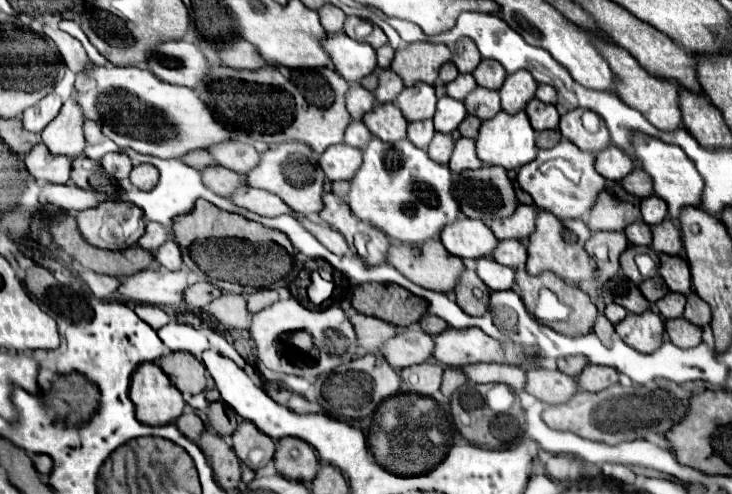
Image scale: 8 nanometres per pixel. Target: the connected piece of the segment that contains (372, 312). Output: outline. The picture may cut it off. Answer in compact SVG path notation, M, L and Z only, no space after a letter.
M359 284L353 290L353 308L395 326L409 326L427 312L427 300L395 284Z

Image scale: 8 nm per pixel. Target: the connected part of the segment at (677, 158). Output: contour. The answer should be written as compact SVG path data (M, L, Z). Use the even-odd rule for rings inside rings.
M635 134L633 150L635 150L635 156L641 162L643 170L647 170L647 174L653 178L655 194L667 202L669 214L673 218L679 218L679 210L683 206L691 206L691 204L699 206L701 192L703 192L703 178L699 176L695 164L687 158L687 154L679 146L667 144L659 138L653 138L647 134Z

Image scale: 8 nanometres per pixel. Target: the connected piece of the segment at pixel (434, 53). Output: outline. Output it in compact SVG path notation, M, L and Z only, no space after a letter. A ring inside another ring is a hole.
M415 42L395 52L391 70L403 78L405 86L413 86L415 82L433 84L437 80L441 64L449 62L449 58L451 50L443 44Z

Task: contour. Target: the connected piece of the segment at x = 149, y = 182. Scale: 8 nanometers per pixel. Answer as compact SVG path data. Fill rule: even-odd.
M139 164L131 172L131 184L137 186L139 190L151 190L155 188L159 180L159 172L153 164Z

